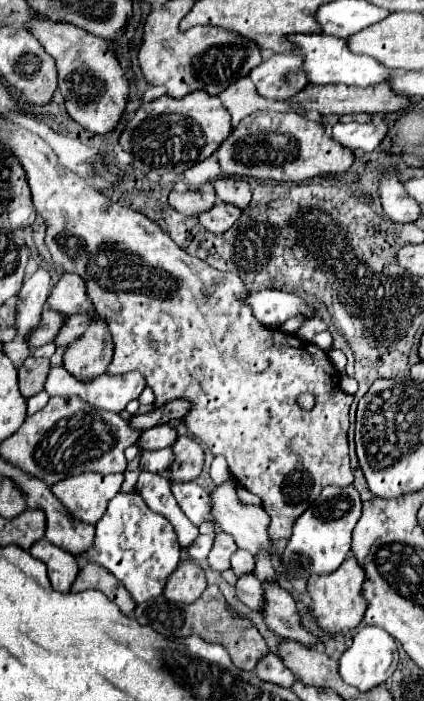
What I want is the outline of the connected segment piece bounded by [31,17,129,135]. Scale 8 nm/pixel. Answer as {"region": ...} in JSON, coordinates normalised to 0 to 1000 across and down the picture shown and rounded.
{"region":[[[111,24],[78,27],[73,47],[134,87],[139,130],[153,141],[153,155],[167,170],[219,190],[262,190],[295,158],[304,141],[304,113],[295,110],[252,56],[224,53],[163,33],[120,33],[111,30]]]}

